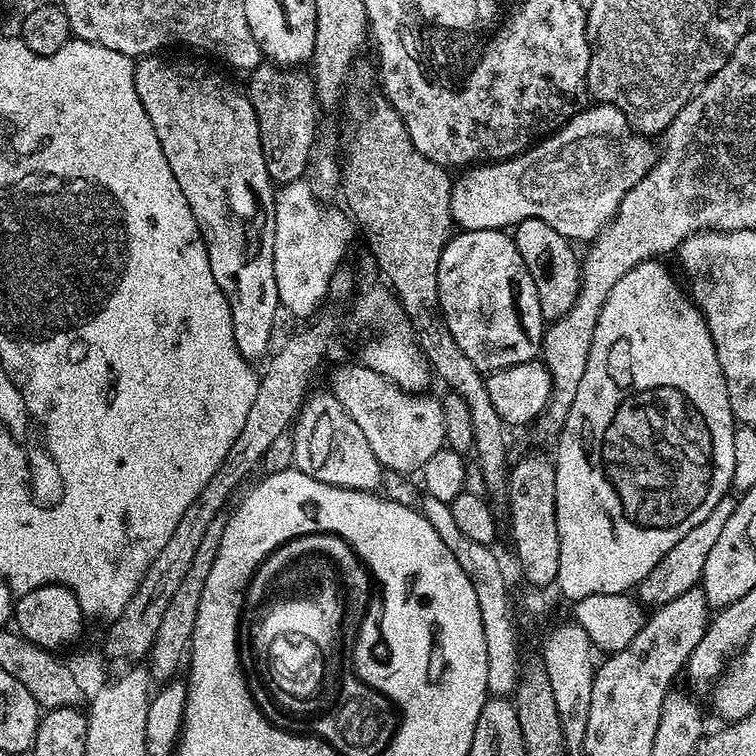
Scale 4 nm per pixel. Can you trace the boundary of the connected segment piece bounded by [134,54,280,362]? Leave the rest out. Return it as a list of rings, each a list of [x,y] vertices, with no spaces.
[[[153,54],[151,56],[141,56],[135,61],[136,73],[134,74],[134,86],[138,90],[138,98],[142,102],[142,106],[146,110],[146,114],[150,118],[150,126],[154,126],[154,134],[158,134],[158,142],[162,142],[162,154],[166,154],[166,162],[170,162],[170,170],[174,170],[174,179],[178,181],[178,186],[182,186],[182,194],[186,194],[186,202],[190,202],[190,210],[196,219],[196,225],[200,231],[201,238],[204,239],[204,245],[208,251],[210,258],[210,274],[214,274],[214,282],[218,282],[218,286],[222,290],[222,294],[228,299],[230,306],[230,314],[232,315],[232,325],[234,326],[234,334],[236,335],[236,345],[238,350],[244,355],[245,360],[249,362],[256,362],[259,356],[267,357],[270,349],[273,347],[274,341],[272,339],[272,323],[274,322],[274,314],[280,308],[280,299],[278,298],[278,282],[274,282],[274,206],[276,201],[274,199],[274,182],[270,178],[270,174],[266,170],[266,162],[268,159],[264,156],[262,150],[262,142],[260,141],[260,127],[258,126],[258,118],[254,114],[254,106],[248,101],[248,93],[243,87],[240,88],[232,80],[227,80],[220,72],[211,72],[204,64],[195,64],[192,60],[160,60],[159,55]]]

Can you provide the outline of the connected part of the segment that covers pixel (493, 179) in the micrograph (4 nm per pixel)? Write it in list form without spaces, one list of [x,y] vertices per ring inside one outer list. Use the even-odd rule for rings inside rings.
[[[596,102],[591,106],[593,108],[585,107],[577,112],[563,128],[532,145],[519,156],[511,156],[508,160],[481,162],[461,171],[453,179],[450,194],[453,225],[466,232],[491,228],[508,230],[524,220],[538,218],[546,222],[546,226],[554,226],[554,230],[558,230],[558,234],[565,236],[569,242],[595,240],[611,222],[612,215],[618,210],[622,198],[632,189],[632,185],[652,169],[658,152],[655,147],[652,149],[653,141],[635,131],[626,117],[612,104]]]

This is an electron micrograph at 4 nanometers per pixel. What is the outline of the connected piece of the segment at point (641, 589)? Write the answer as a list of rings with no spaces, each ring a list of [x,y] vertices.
[[[724,495],[714,506],[714,510],[710,510],[710,514],[706,514],[706,518],[698,522],[698,526],[694,526],[694,530],[689,530],[680,541],[674,542],[674,546],[666,550],[658,566],[654,566],[654,570],[650,570],[650,574],[646,574],[646,578],[642,578],[642,582],[636,585],[634,592],[640,603],[645,606],[659,606],[686,594],[686,590],[697,587],[704,578],[706,558],[710,558],[710,550],[714,550],[726,522],[730,522],[730,514],[734,514],[735,509],[736,500],[731,495]]]

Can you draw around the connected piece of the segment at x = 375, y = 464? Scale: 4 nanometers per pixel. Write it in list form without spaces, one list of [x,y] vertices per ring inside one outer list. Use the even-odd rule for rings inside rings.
[[[313,391],[305,399],[296,413],[290,433],[293,440],[293,465],[298,471],[310,474],[310,478],[318,478],[318,482],[353,488],[359,492],[376,492],[380,479],[386,476],[378,458],[374,458],[374,450],[370,450],[370,442],[366,442],[362,430],[358,430],[358,422],[346,414],[342,402],[338,402],[331,391]]]

